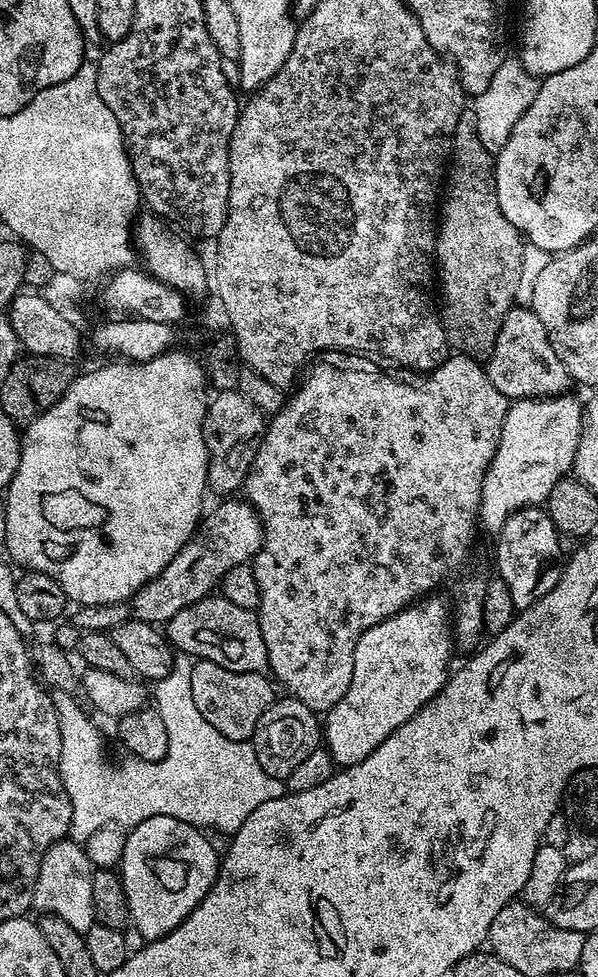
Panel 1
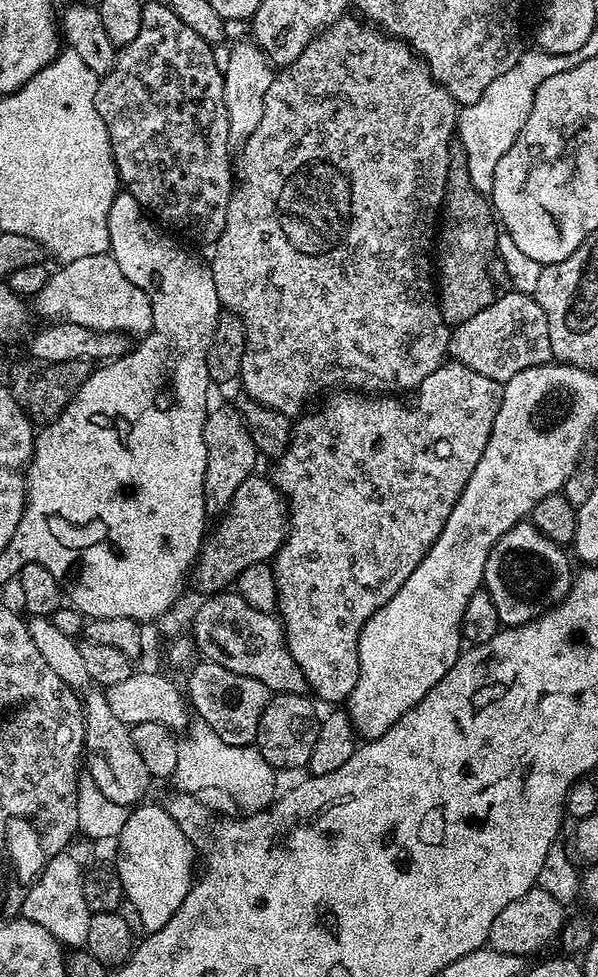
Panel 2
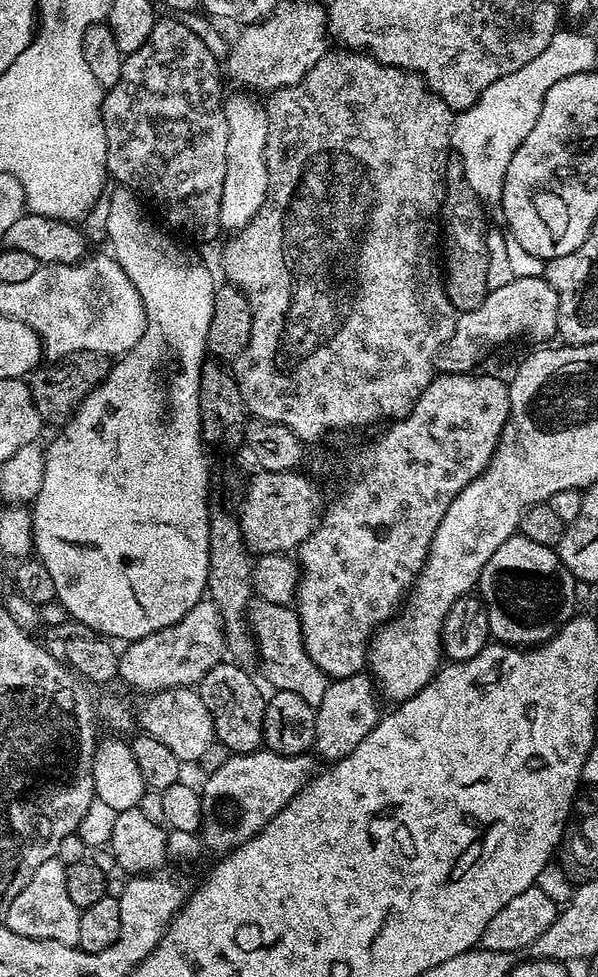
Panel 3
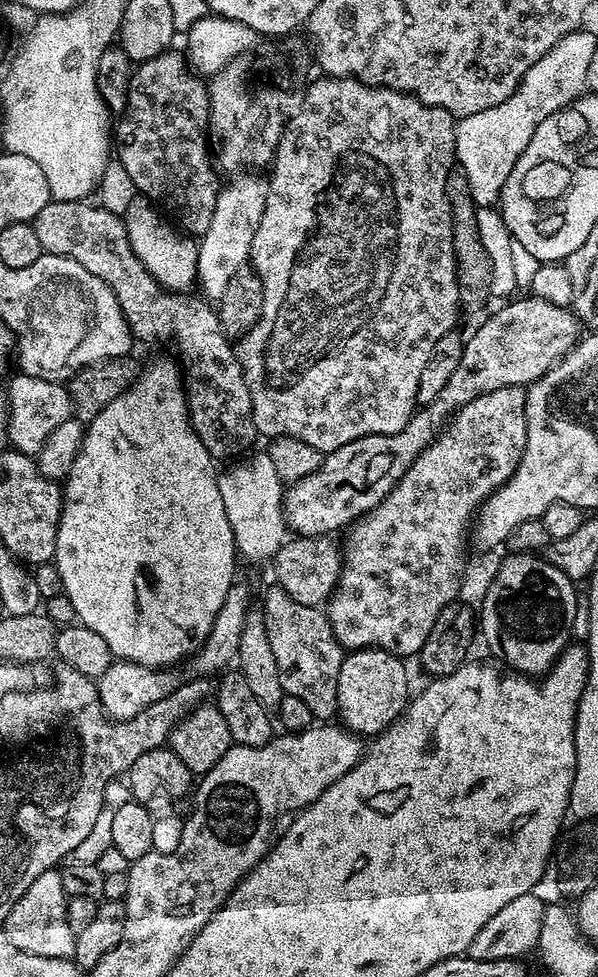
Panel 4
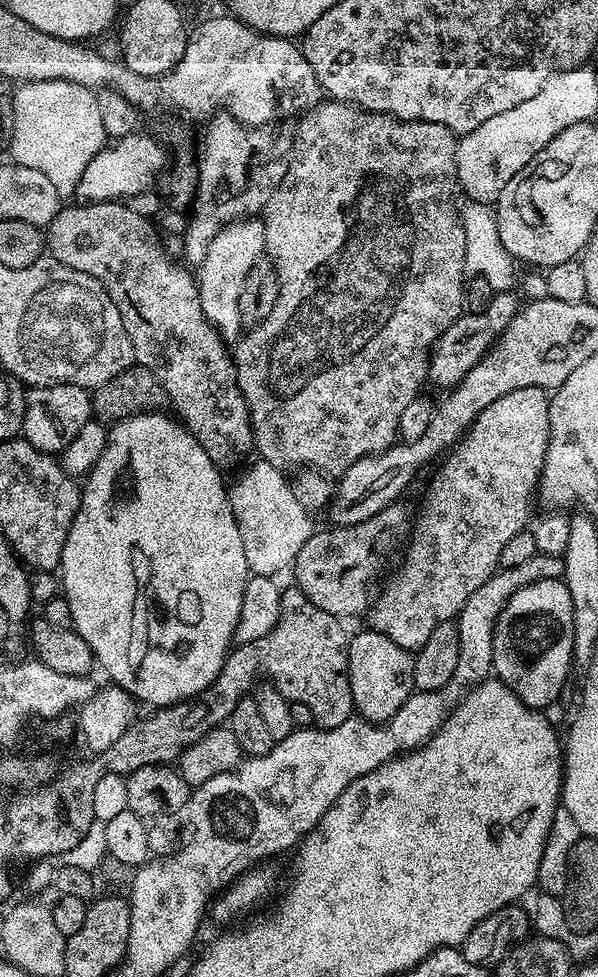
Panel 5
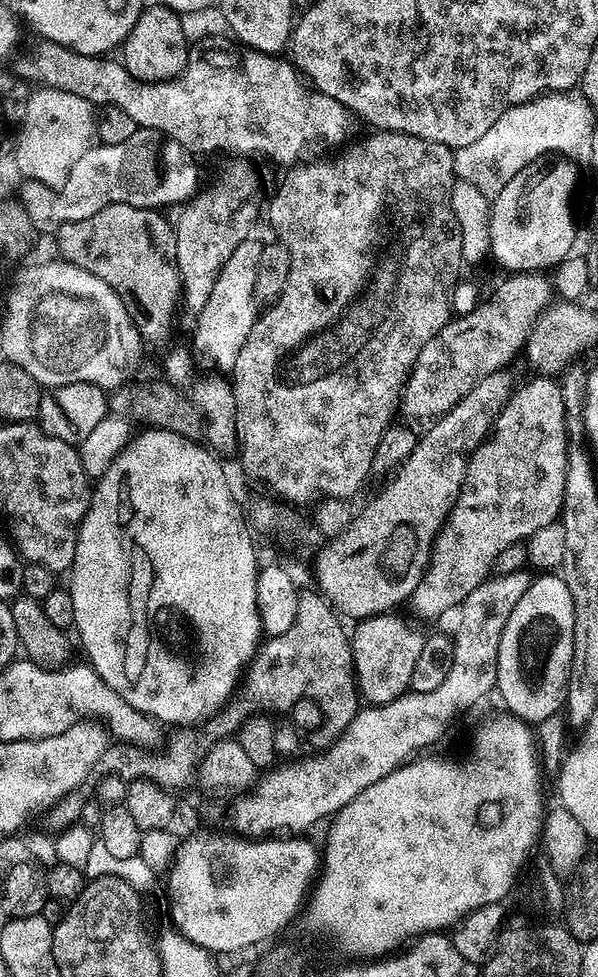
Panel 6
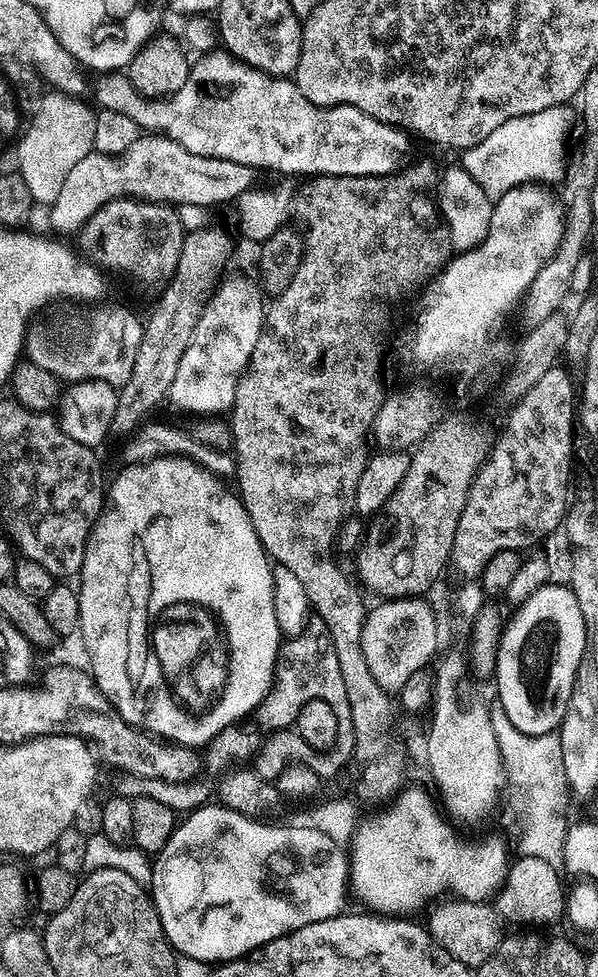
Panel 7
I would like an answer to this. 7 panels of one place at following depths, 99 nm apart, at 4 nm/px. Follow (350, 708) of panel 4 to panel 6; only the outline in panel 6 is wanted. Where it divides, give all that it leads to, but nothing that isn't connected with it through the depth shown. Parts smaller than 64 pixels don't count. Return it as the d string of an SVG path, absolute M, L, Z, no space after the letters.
M400 612L375 614L361 619L355 626L357 627L350 636L353 671L359 693L368 698L367 703L372 706L388 703L409 691L410 677L413 674L415 659L422 650L425 631L421 631L414 621L400 615Z

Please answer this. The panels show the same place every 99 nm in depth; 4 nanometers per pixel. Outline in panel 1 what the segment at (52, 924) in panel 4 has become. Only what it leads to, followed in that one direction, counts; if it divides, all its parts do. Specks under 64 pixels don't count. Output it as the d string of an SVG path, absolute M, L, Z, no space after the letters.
M60 838L49 843L40 858L40 869L38 870L34 893L35 907L44 908L40 910L62 918L62 922L69 924L75 932L88 932L96 919L94 914L94 890L92 889L93 871L93 864L88 860L85 849L75 839Z

